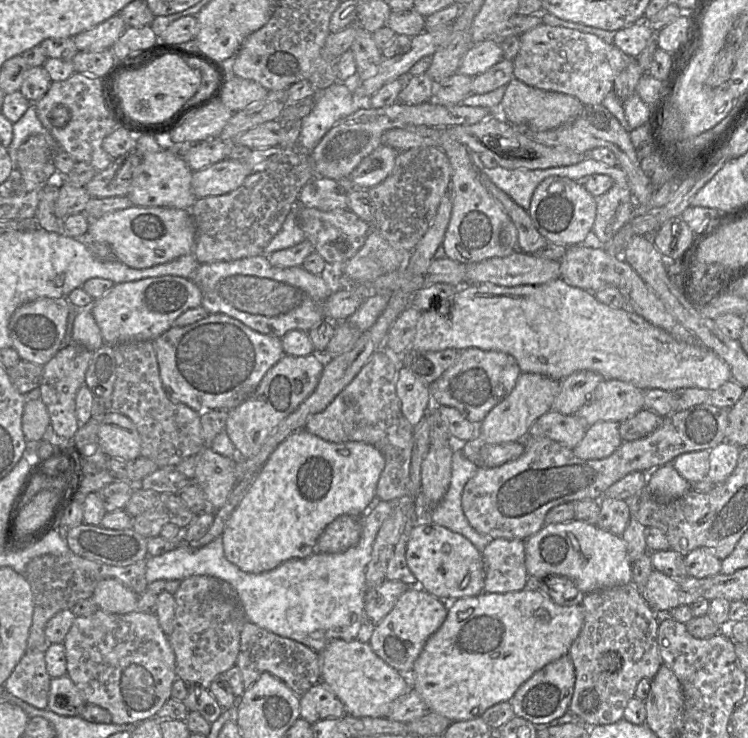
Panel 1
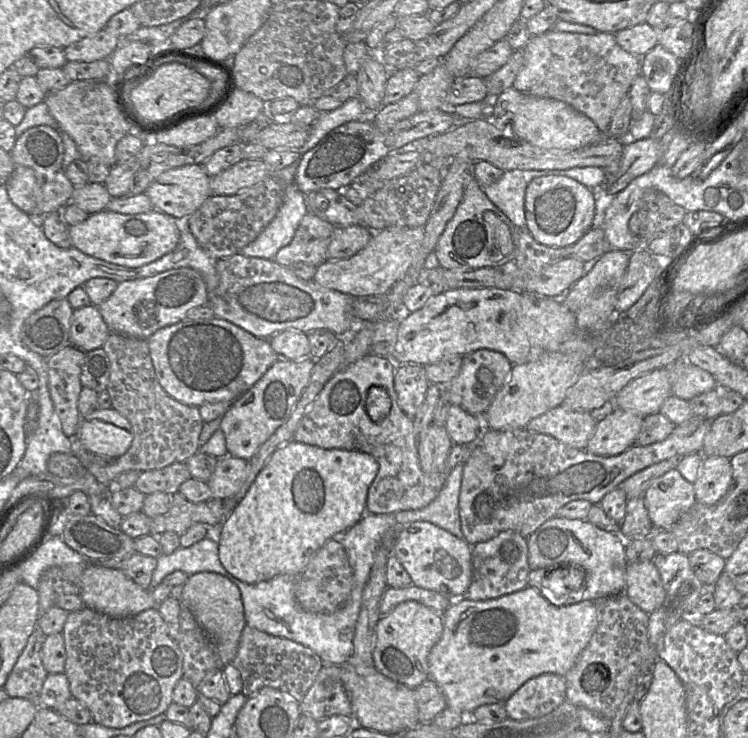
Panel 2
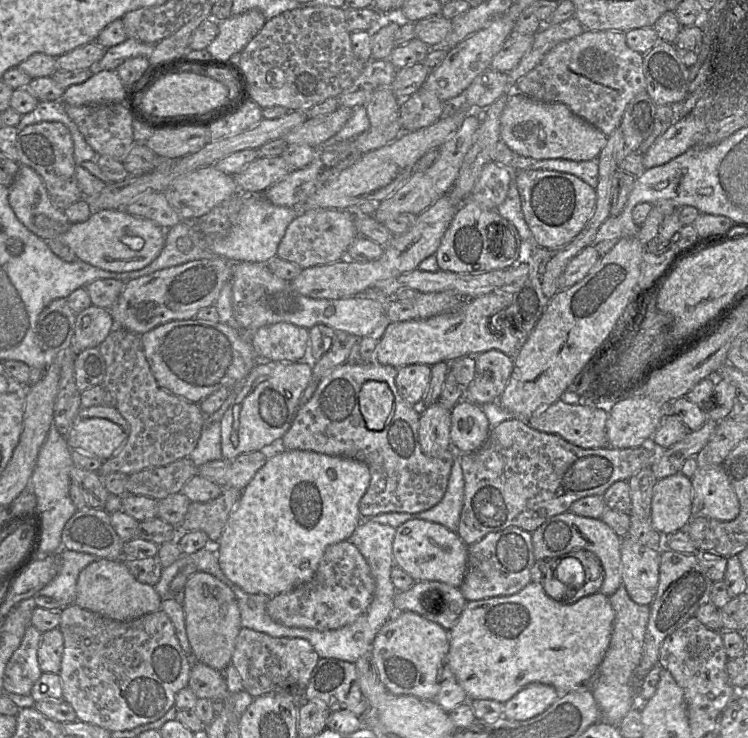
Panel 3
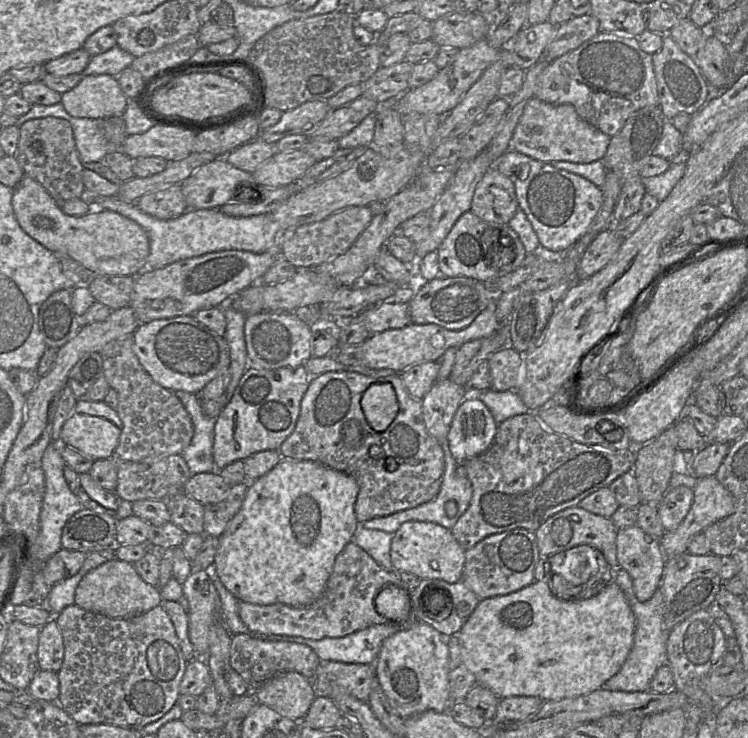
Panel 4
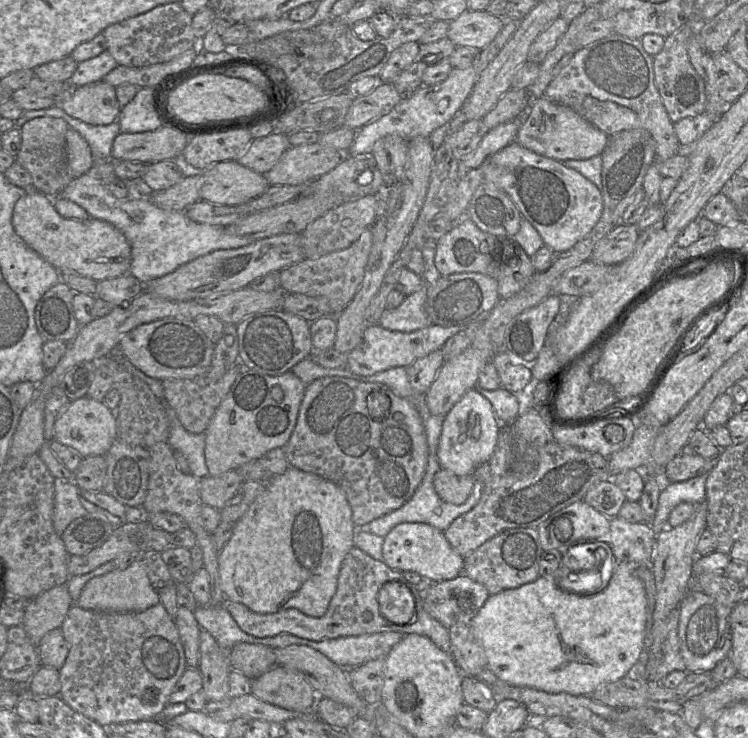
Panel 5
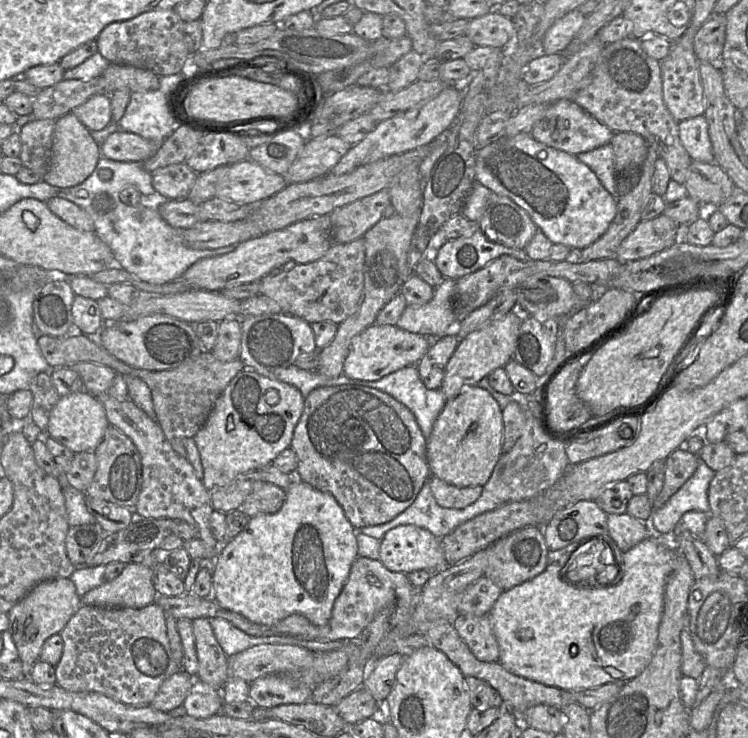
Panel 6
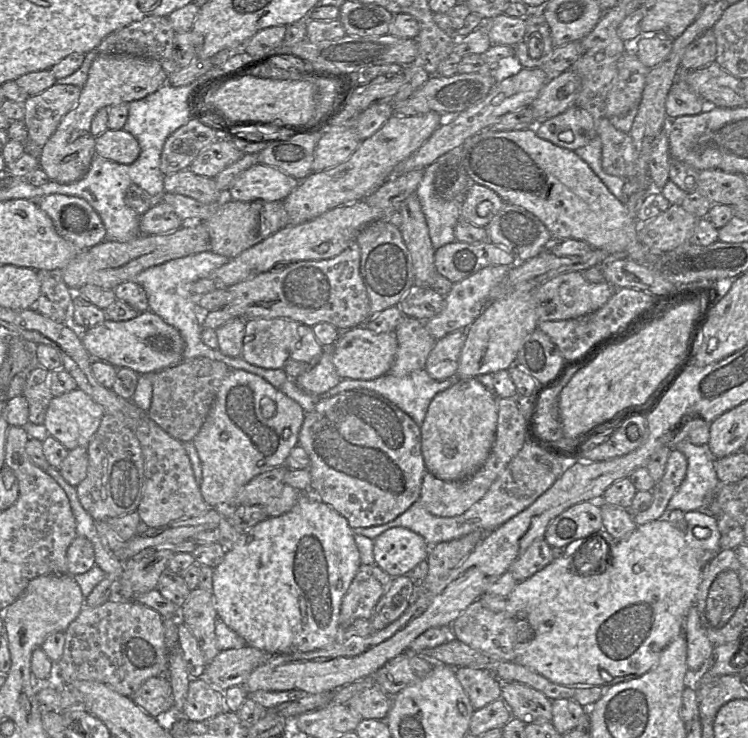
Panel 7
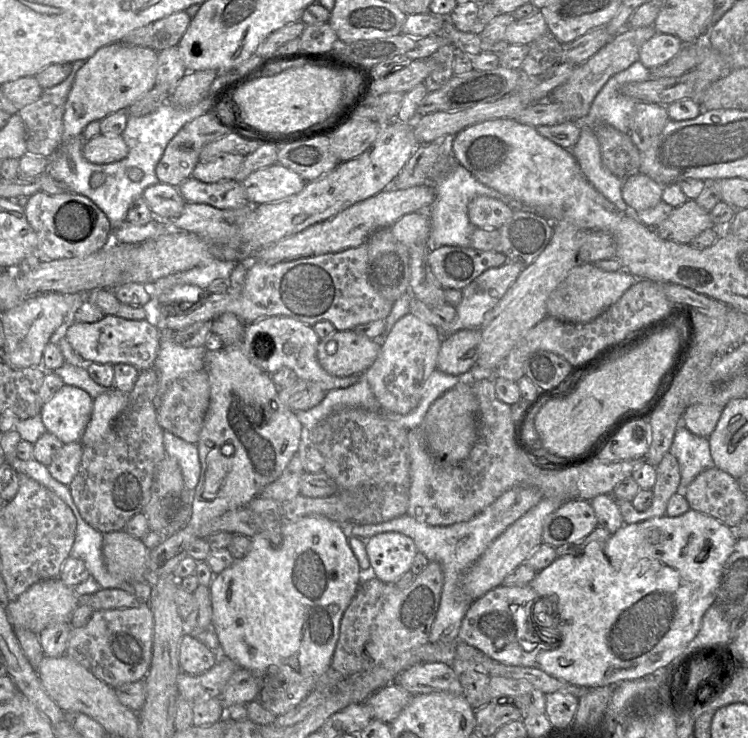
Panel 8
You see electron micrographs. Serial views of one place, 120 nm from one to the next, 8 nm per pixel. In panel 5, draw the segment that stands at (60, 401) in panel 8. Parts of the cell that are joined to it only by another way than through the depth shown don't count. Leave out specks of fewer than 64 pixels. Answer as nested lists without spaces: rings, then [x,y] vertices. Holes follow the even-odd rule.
[[[88,396],[71,401],[66,410],[54,424],[54,439],[75,450],[81,457],[104,456],[117,438],[117,419],[115,411],[109,410],[103,401],[95,401]]]

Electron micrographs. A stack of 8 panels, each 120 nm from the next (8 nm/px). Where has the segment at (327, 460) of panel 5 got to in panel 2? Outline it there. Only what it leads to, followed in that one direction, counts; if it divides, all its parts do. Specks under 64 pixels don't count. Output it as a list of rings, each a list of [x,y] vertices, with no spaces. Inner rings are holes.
[[[367,354],[338,370],[304,413],[292,439],[323,449],[359,451],[374,457],[379,469],[366,499],[366,512],[372,514],[395,514],[427,506],[439,494],[453,468],[459,463],[464,464],[471,453],[472,445],[453,444],[442,471],[434,474],[422,471],[413,418],[407,416],[398,405],[394,388],[397,366],[390,357]],[[372,386],[383,387],[392,402],[389,414],[380,422],[373,422],[365,409],[367,393]]]

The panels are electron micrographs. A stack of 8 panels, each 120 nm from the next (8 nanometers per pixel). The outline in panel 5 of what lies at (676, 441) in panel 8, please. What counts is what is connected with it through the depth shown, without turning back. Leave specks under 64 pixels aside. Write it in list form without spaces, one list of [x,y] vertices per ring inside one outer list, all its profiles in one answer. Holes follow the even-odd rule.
[[[703,474],[701,476],[694,477],[692,479],[682,481],[682,482],[668,482],[663,485],[663,490],[660,493],[659,496],[659,502],[658,502],[658,507],[656,509],[655,515],[653,519],[651,520],[651,526],[655,529],[656,531],[656,536],[657,536],[657,531],[661,531],[666,528],[674,528],[674,527],[668,527],[668,518],[671,513],[671,511],[680,503],[682,502],[688,502],[692,504],[699,504],[702,502],[706,501],[706,480],[707,480],[708,474]]]

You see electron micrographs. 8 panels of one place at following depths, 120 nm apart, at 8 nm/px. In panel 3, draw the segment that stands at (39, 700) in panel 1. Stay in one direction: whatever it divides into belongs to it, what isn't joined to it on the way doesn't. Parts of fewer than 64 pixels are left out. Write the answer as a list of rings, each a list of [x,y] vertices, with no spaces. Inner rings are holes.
[[[33,625],[27,626],[20,646],[6,664],[3,676],[4,693],[30,695],[42,671],[38,664],[38,647],[42,633]]]

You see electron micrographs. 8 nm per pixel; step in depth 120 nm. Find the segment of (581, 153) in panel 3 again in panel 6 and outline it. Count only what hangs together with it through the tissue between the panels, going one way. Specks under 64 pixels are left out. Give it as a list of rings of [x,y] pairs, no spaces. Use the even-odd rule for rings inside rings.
[[[560,99],[547,105],[543,117],[534,125],[530,134],[536,141],[549,147],[578,155],[610,143],[614,132],[573,100]]]

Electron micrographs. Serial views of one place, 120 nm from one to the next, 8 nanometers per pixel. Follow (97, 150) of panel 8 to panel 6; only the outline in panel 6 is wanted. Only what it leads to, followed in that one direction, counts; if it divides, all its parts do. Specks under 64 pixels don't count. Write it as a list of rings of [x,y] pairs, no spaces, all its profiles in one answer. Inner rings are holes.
[[[119,128],[106,138],[100,151],[103,157],[114,161],[144,162],[155,155],[160,146],[136,133]]]

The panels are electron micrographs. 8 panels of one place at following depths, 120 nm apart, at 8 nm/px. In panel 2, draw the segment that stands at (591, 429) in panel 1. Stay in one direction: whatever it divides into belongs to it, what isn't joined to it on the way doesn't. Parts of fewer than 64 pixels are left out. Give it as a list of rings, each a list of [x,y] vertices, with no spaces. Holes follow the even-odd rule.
[[[614,408],[603,419],[598,419],[586,451],[598,456],[616,456],[636,444],[643,417]]]

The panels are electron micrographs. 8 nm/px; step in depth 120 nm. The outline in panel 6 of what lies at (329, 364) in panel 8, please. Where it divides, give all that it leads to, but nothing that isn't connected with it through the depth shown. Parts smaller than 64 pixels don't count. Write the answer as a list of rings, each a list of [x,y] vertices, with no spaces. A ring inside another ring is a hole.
[[[372,324],[352,338],[343,363],[343,374],[349,378],[374,381],[401,368],[416,365],[430,347],[432,339],[408,332],[396,325]]]

